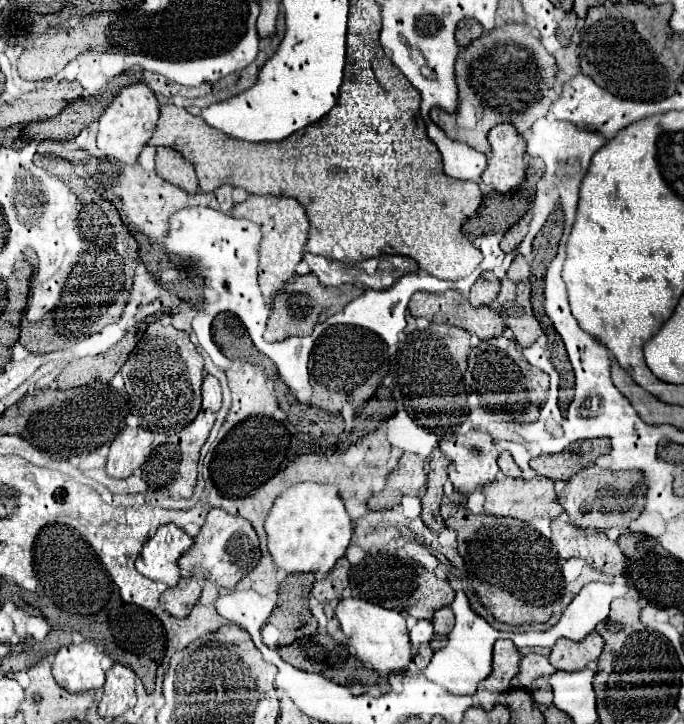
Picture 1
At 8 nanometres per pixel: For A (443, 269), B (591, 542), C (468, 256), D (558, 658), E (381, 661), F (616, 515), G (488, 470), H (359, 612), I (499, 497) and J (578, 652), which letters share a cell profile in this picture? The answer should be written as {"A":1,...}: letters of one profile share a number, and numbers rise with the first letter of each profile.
{"A":1,"B":2,"C":1,"D":3,"E":4,"F":5,"G":6,"H":4,"I":7,"J":3}

